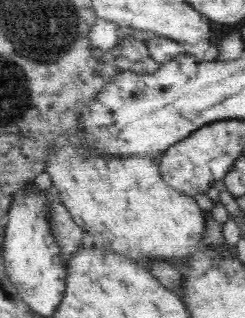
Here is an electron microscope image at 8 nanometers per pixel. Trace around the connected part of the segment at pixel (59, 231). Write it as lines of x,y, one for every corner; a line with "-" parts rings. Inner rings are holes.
51,195
52,199
52,231
58,240
61,247
60,256
64,259
66,271
69,269
69,264
74,259
74,255
82,249
86,249
86,245
82,245
84,233
82,228
74,223
71,213
67,207
60,202
57,195

